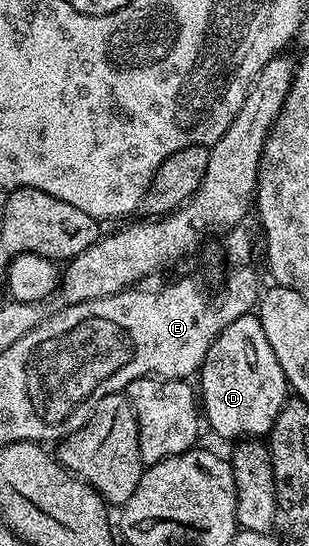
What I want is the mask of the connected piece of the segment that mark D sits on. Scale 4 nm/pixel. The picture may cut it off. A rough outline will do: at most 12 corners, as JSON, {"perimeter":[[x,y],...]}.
{"perimeter":[[256,314],[200,364],[202,416],[222,439],[267,437],[290,396]]}

